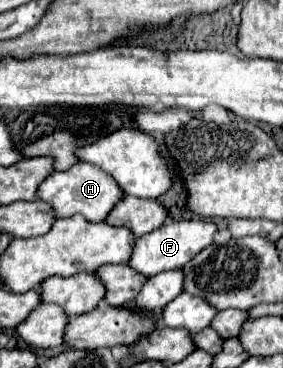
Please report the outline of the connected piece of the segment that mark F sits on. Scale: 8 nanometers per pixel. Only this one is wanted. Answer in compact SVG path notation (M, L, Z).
M204 219L168 221L156 231L146 233L140 239L136 239L136 247L128 265L132 269L138 269L138 273L146 273L148 277L162 271L170 271L170 269L180 269L182 265L186 265L192 257L196 257L202 249L206 249L212 243L216 231L218 227L214 221L204 221Z

